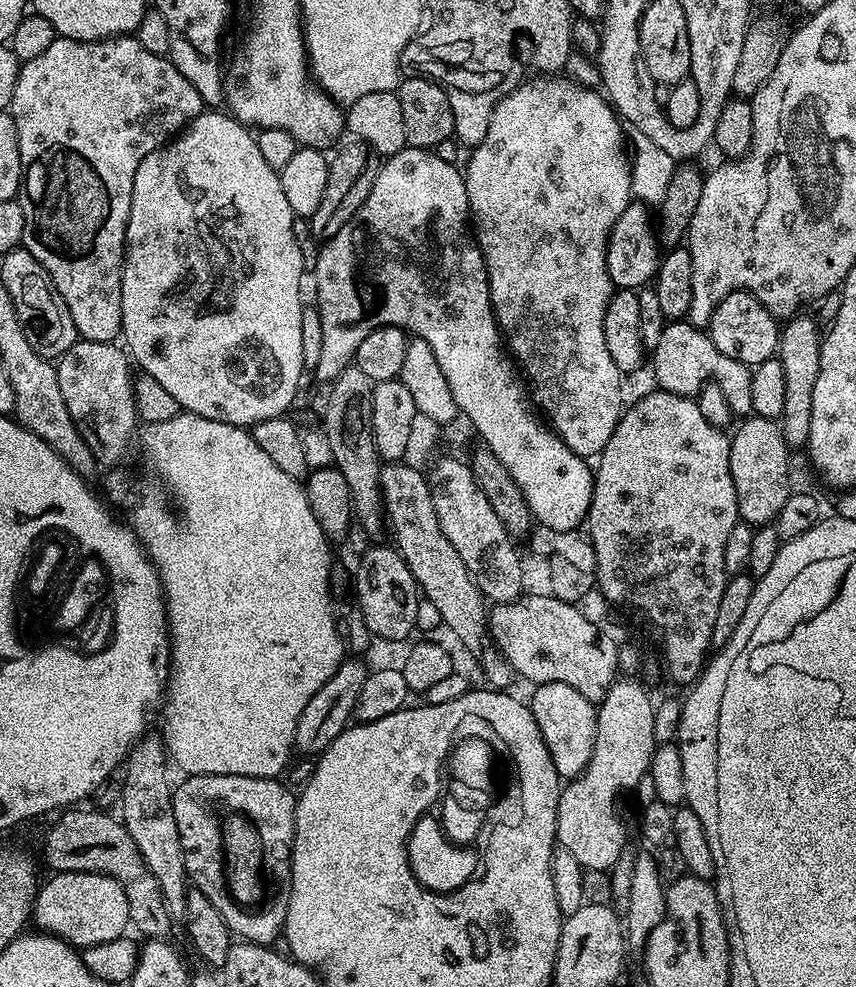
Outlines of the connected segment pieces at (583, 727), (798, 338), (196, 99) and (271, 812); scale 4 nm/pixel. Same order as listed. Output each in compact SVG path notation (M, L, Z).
M566 682L537 684L531 691L530 707L534 722L538 722L538 730L542 730L546 750L550 750L550 758L554 758L558 774L561 778L578 775L590 762L590 754L594 750L597 705L582 698L582 694L578 694L578 690L573 690L571 686L566 686Z
M797 314L787 321L780 329L780 347L778 358L782 362L782 370L786 370L786 406L782 406L782 415L779 418L779 425L784 429L784 441L793 449L803 449L808 443L810 434L810 410L814 402L814 382L818 382L818 370L822 363L820 351L821 333L816 333L816 320L812 316Z
M135 35L114 36L110 40L66 40L57 38L38 58L32 58L19 65L17 81L14 85L13 98L10 111L14 118L14 126L18 130L18 150L24 167L22 181L22 195L19 197L20 205L26 218L24 227L23 247L50 274L58 294L62 294L62 302L70 310L70 318L74 318L77 333L83 339L94 342L115 341L121 335L122 322L122 286L120 279L124 273L124 239L126 226L130 218L130 198L134 194L134 174L138 174L138 162L146 158L146 154L155 148L163 148L169 140L173 139L195 116L205 111L204 99L182 78L182 74L172 65L168 56L150 54L142 42L138 42Z
M188 776L179 785L175 785L172 793L174 806L174 822L178 822L178 838L182 842L184 851L184 865L188 871L191 887L197 892L206 894L218 914L226 922L228 931L233 937L250 944L275 945L275 940L281 939L284 930L284 919L288 913L288 899L292 889L292 842L296 839L296 801L295 791L291 792L280 778L250 778L249 776Z

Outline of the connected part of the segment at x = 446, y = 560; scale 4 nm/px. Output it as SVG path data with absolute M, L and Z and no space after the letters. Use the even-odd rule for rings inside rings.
M408 462L385 463L380 470L380 493L384 499L387 531L392 531L396 539L394 547L416 579L423 599L434 604L441 614L443 627L449 628L472 651L473 658L480 663L485 678L489 680L485 681L496 690L511 689L514 673L508 659L492 643L486 623L484 594L466 570L462 558L458 558L458 550L450 546L446 534L442 534L442 528L438 526L427 475L411 468Z

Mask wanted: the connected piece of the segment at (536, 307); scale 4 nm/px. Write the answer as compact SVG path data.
M540 74L535 78L525 79L523 83L512 89L509 96L500 97L498 106L490 118L490 130L486 130L486 138L482 138L477 148L471 149L469 156L472 157L468 160L468 168L463 169L470 220L474 225L476 243L480 246L484 265L488 271L488 289L492 299L492 310L496 313L496 323L500 325L507 347L518 361L526 380L528 375L527 383L530 385L531 395L539 411L546 417L547 423L551 425L556 435L564 439L566 446L570 446L574 454L585 458L599 457L606 442L610 442L610 434L614 434L620 421L620 413L626 404L626 399L624 400L623 394L620 393L622 374L618 366L614 366L614 358L610 358L610 350L606 350L604 329L606 306L614 291L610 270L606 264L608 240L614 230L614 222L618 222L622 210L626 210L626 206L634 196L632 164L629 153L628 156L624 153L624 132L620 126L622 127L622 120L617 115L616 109L597 89L584 88L564 74Z

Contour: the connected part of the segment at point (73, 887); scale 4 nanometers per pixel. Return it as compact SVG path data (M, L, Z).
M57 872L53 880L43 881L36 893L34 924L51 936L57 936L73 946L87 946L98 942L110 942L116 936L125 935L130 924L130 906L124 904L124 891L118 882L109 880L100 872Z

